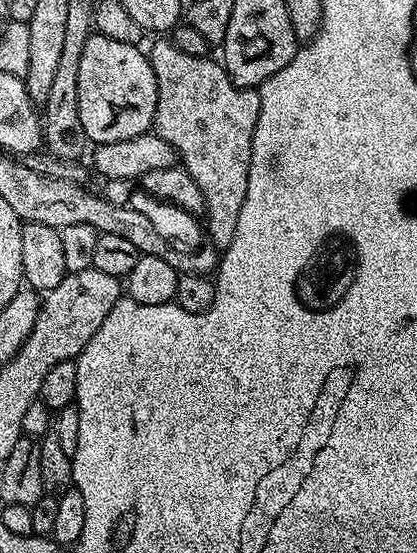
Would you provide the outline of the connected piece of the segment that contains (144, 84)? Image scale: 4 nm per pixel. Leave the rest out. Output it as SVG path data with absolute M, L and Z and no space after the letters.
M97 34L88 37L80 59L79 70L79 112L84 134L91 145L108 142L124 142L124 138L136 138L151 131L156 114L158 79L150 65L150 57L137 44L116 42Z

